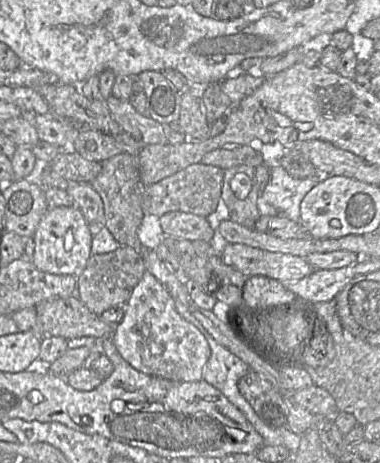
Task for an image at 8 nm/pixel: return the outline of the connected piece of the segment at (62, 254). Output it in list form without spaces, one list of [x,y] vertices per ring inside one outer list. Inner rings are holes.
[[[76,206],[49,208],[32,237],[35,244],[32,263],[42,272],[78,277],[92,255],[93,234],[90,225]]]

